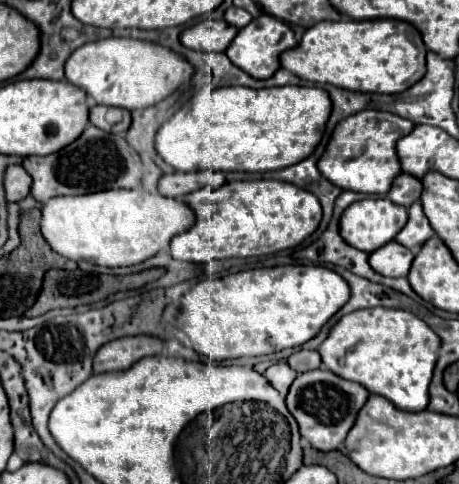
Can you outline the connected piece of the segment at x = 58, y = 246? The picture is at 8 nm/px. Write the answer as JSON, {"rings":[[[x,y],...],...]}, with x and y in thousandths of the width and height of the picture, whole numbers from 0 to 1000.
{"rings":[[[309,388],[122,405],[92,421],[87,446],[87,479],[122,525],[161,541],[187,537],[240,554],[288,550],[331,533],[349,517],[362,517],[370,496],[418,463],[423,438],[414,438],[397,413]]]}

